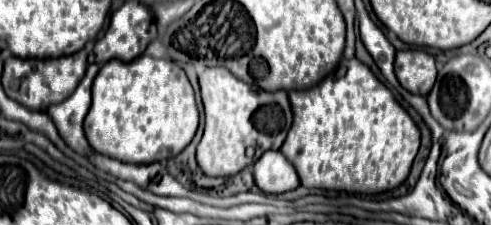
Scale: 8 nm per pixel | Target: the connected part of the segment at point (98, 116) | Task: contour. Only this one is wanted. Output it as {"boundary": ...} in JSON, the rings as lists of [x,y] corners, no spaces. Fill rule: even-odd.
{"boundary":[[[141,55],[131,63],[109,61],[93,81],[93,103],[85,117],[89,145],[125,163],[163,161],[163,155],[179,155],[193,139],[199,125],[199,111],[193,87],[183,69],[173,61]]]}

